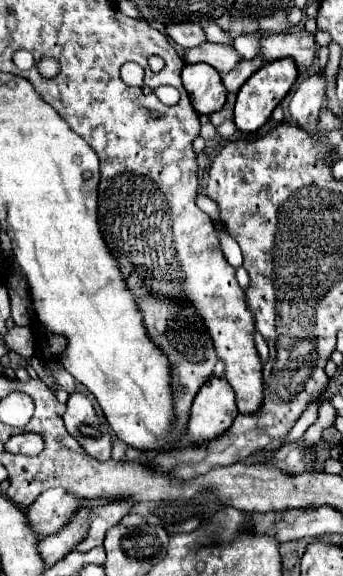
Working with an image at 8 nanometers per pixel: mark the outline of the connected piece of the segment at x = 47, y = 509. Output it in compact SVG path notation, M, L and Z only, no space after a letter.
M51 488L27 508L27 524L39 538L49 536L61 530L63 524L67 524L73 516L73 512L83 504L97 506L107 504L107 500L85 500L65 492L63 488Z

